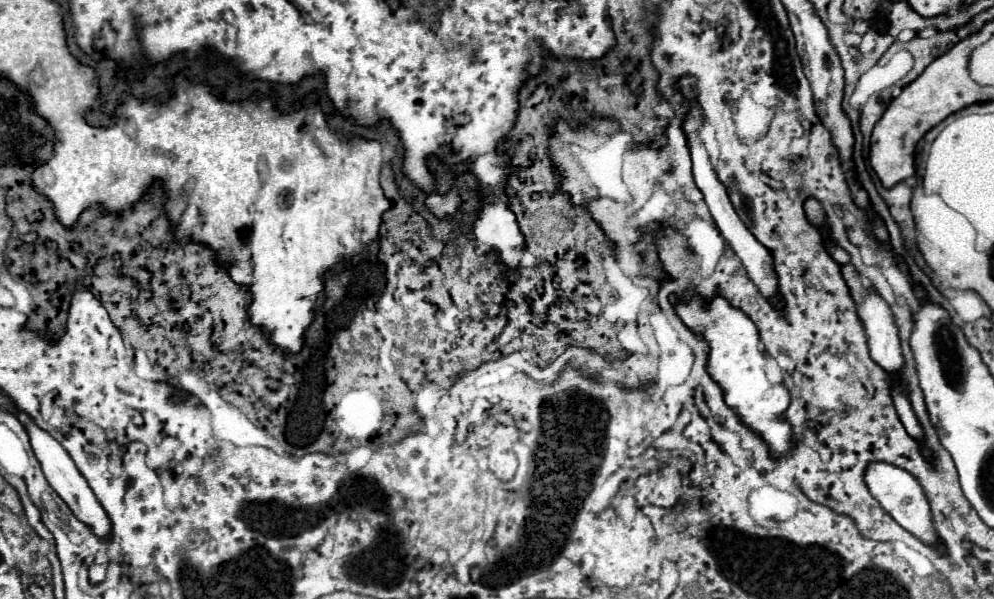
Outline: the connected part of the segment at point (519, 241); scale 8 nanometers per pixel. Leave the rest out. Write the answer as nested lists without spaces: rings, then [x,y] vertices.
[[[491,204],[481,210],[481,218],[473,224],[473,232],[479,244],[487,244],[499,250],[499,260],[509,268],[517,268],[519,258],[525,252],[523,234],[515,222],[515,214],[507,210],[507,204]]]

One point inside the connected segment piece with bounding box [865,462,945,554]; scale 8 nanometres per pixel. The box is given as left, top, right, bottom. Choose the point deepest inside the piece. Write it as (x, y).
(900, 494)

